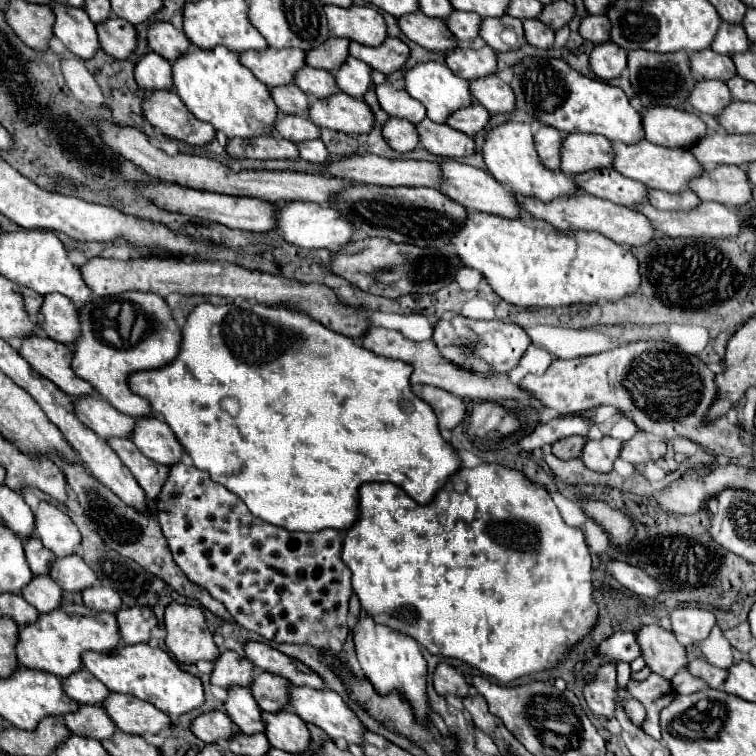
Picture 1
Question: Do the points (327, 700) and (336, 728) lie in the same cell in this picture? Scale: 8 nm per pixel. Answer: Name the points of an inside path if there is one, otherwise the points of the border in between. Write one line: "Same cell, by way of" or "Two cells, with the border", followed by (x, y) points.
Same cell, by way of (330, 714), (324, 723)

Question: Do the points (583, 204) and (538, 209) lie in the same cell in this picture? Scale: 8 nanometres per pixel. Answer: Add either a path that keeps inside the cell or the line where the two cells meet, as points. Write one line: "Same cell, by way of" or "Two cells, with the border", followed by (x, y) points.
Same cell, by way of (554, 207)

